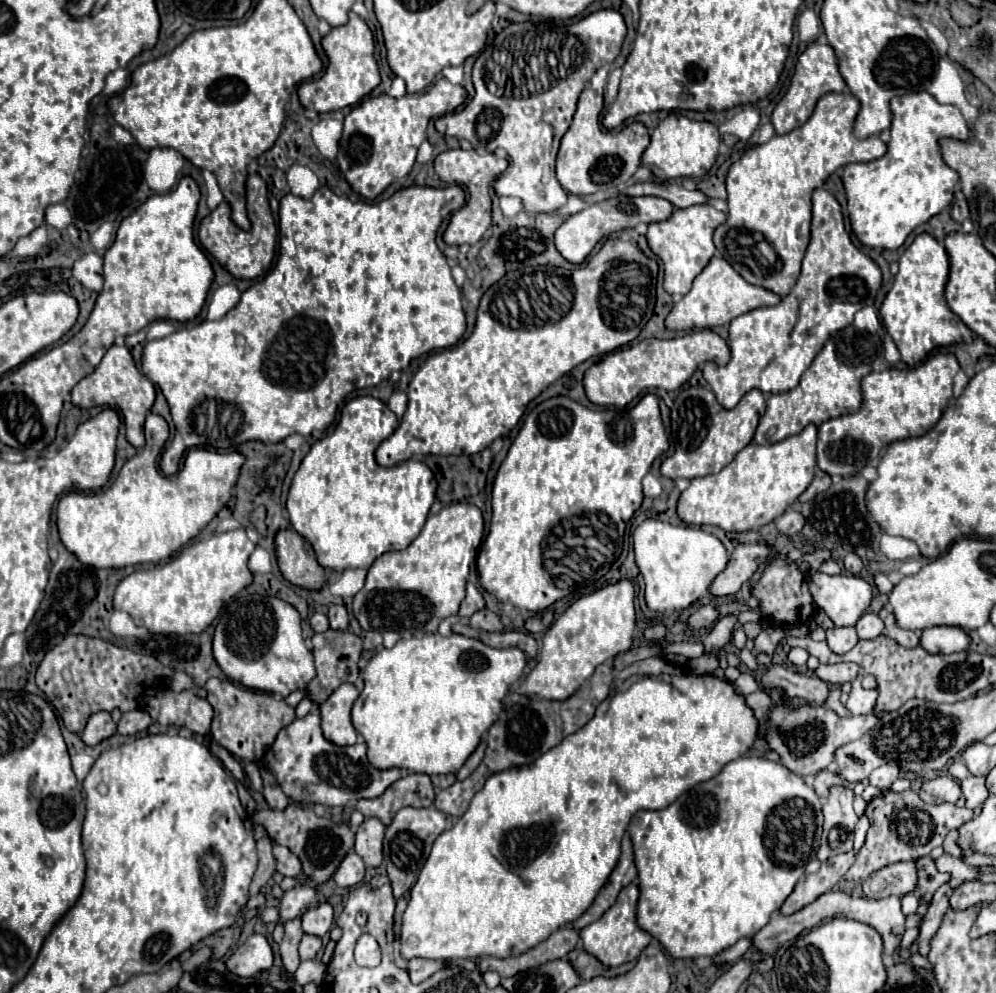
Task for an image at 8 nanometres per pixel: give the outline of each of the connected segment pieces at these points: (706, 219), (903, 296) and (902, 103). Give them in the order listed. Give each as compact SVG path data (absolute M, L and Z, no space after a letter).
M702 203L702 205L692 205L686 209L674 209L666 221L648 225L646 239L648 239L650 249L664 263L664 271L666 271L664 289L670 295L674 295L674 293L686 295L690 291L694 277L708 265L708 261L712 259L712 255L716 251L716 247L712 243L712 233L724 221L726 221L726 215L722 211L714 209L708 203Z
M922 233L902 253L898 263L900 269L896 273L892 289L888 291L880 307L880 315L888 329L888 335L894 339L902 355L902 361L914 367L938 347L972 341L972 331L960 321L958 315L948 309L944 299L944 287L950 269L946 249L932 235Z
M948 57L940 59L938 73L926 91L894 97L890 101L892 125L888 151L880 159L850 163L842 171L850 225L858 241L866 247L898 249L918 225L952 203L958 175L942 161L938 141L942 137L966 141L970 137L968 123L974 121L978 111L966 101L962 77Z

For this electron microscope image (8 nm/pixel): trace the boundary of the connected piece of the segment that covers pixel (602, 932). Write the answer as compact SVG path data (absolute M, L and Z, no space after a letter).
M630 883L620 891L616 903L598 921L586 925L580 931L584 951L592 953L598 961L602 961L608 967L618 967L622 963L634 961L642 953L642 949L652 941L652 937L646 931L642 931L636 923L636 903L638 903L638 887Z

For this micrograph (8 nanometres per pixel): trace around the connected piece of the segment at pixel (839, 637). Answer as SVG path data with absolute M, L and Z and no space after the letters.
M834 627L826 631L826 643L836 655L844 655L858 643L854 627Z

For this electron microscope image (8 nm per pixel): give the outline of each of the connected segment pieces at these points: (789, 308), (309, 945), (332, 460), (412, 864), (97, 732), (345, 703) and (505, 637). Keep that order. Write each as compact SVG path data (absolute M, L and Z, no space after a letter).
M816 189L812 193L812 237L794 289L774 307L760 307L736 317L730 323L732 359L724 366L718 366L713 361L709 361L702 369L703 377L710 383L718 403L724 409L732 409L750 389L760 389L762 393L782 393L782 391L794 389L800 383L802 373L816 357L816 353L828 341L828 337L840 331L842 327L848 327L858 309L874 303L880 283L882 283L882 275L878 265L852 245L850 235L844 229L844 217L836 197L824 189Z
M304 935L300 941L300 959L314 959L322 947L322 939L316 935Z
M354 397L342 407L336 429L316 441L310 447L310 455L306 453L302 459L290 485L286 509L290 513L292 527L314 547L316 559L324 569L368 569L382 553L406 549L422 531L436 495L432 471L416 459L393 467L380 467L374 459L376 447L390 437L396 427L398 417L382 401L374 397Z
M404 807L396 813L392 825L386 827L386 837L384 837L384 865L388 871L388 877L392 881L394 897L400 899L418 879L420 869L424 867L426 857L430 855L434 839L446 831L446 813L438 811L436 807Z
M98 711L88 719L80 737L86 745L98 745L100 741L108 739L114 733L116 733L116 723L112 721L110 713L108 711Z
M344 683L320 707L322 731L326 739L330 739L334 745L346 747L346 745L354 745L358 739L350 721L350 709L356 697L358 697L358 689L352 683Z
M504 631L504 633L482 633L482 641L490 647L518 647L526 655L536 657L538 655L538 643L520 631Z

